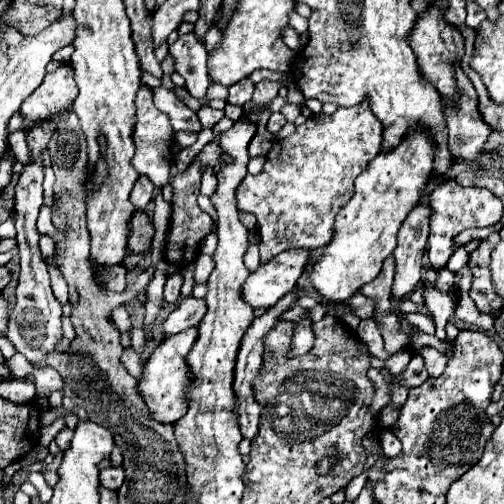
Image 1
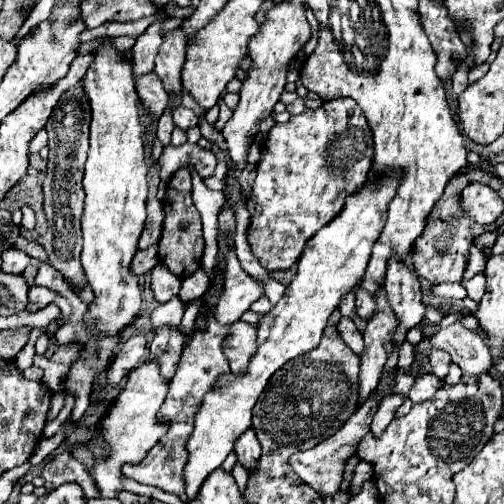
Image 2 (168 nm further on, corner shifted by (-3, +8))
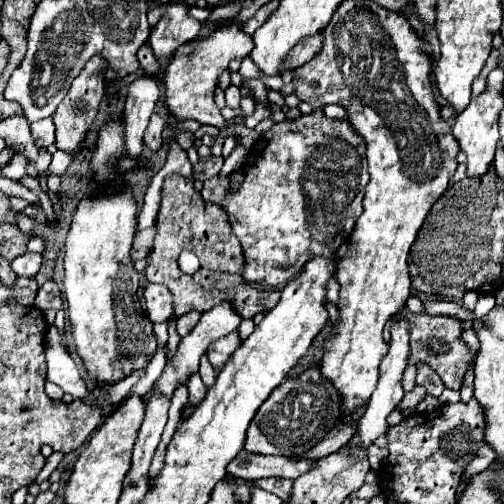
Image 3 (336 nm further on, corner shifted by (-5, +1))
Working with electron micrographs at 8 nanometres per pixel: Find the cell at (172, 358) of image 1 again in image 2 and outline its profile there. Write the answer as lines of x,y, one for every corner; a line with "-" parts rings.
146,360
140,368
136,368
128,374
124,390
120,392
120,396
108,410
106,418
102,420
102,428
100,428
102,438
110,446
110,458
106,462
96,460
96,466
90,470
90,474
94,476
98,488
102,492
102,498
116,498
118,492
122,490
120,466
126,462
130,462
130,464
140,462
148,454
148,450
168,432
170,422
164,418
158,420
158,410
168,392
168,384
170,382
160,374
158,360

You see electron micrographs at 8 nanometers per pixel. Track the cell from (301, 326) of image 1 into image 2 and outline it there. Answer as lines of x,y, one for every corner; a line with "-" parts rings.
384,168
376,174
370,172
360,190
346,198
342,212
320,228
312,240
308,240
298,260
298,274
286,288
284,298
264,316
264,320
258,322
258,352
250,360
246,374
220,376
216,388
204,396
202,408
194,420
194,432
186,444
190,452
186,464
186,494
190,498
196,496
206,476
226,460
238,436
250,426
252,408
266,388
270,376
288,360
310,352
320,344
322,330
326,328
330,314
338,308
340,300
362,282
372,246
384,228
388,204
396,196
402,178
402,168

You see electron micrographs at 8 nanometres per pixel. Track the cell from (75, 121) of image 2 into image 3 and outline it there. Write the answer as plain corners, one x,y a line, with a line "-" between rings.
96,55
82,67
78,77
72,81
72,87
70,87
66,99
58,105
56,113
52,115
54,125
56,125
56,145
58,145
58,149
74,153
80,147
80,141
84,141
84,137
90,131
90,125
92,125
92,121
98,113
100,101
104,97
104,73
106,73
106,59

